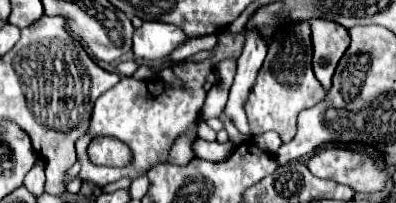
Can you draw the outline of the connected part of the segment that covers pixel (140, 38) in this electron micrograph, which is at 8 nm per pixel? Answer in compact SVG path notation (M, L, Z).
M148 20L134 32L132 50L138 60L162 60L168 58L170 52L180 44L184 44L186 40L188 36L180 28Z

